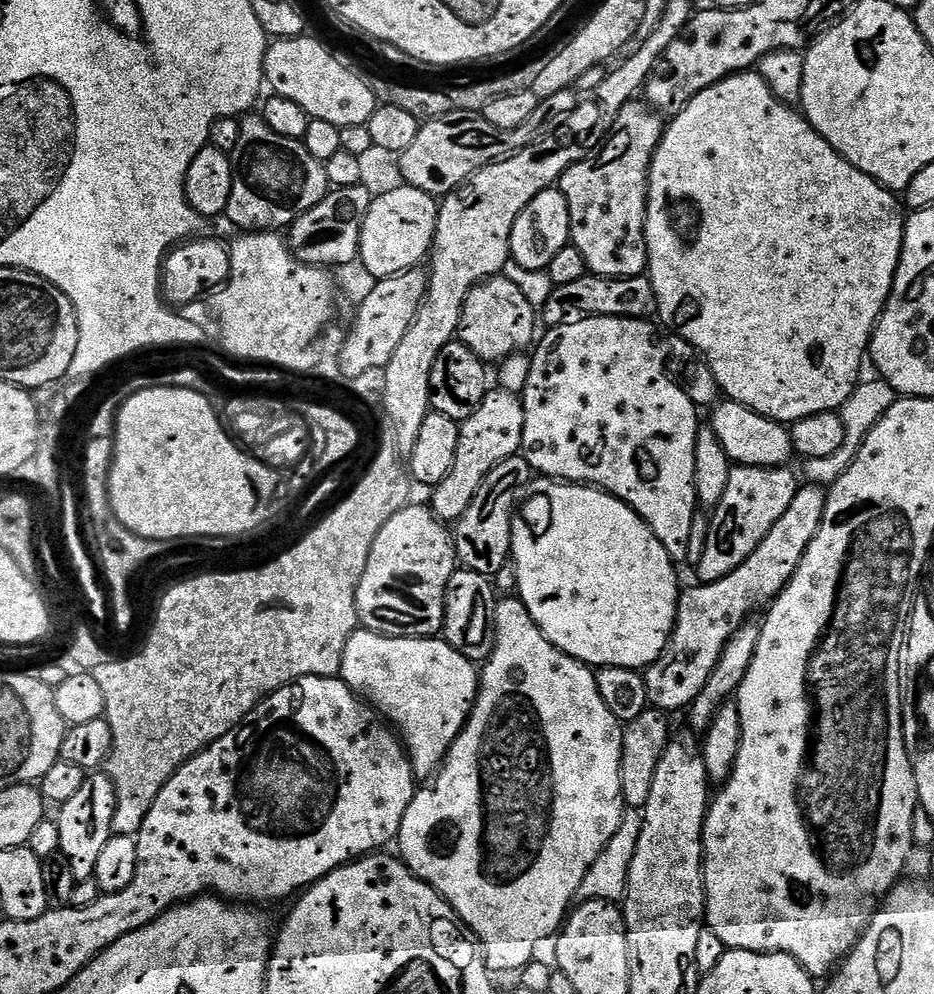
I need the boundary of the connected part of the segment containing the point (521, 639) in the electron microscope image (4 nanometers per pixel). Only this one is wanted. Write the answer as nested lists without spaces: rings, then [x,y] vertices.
[[[504,594],[499,597],[494,606],[494,646],[487,660],[483,661],[482,667],[479,669],[478,675],[480,678],[480,688],[476,691],[476,704],[472,707],[472,712],[468,715],[468,721],[465,722],[463,730],[458,734],[458,738],[449,746],[448,755],[444,757],[444,762],[440,766],[439,772],[436,773],[432,784],[429,788],[421,787],[417,791],[415,798],[410,802],[410,806],[406,810],[406,814],[402,818],[402,826],[398,837],[398,845],[400,844],[399,855],[402,857],[408,869],[417,876],[419,880],[425,880],[426,883],[437,892],[443,900],[455,910],[461,920],[464,922],[465,928],[469,928],[476,937],[484,954],[485,961],[488,965],[489,973],[497,974],[496,972],[512,972],[519,973],[520,969],[525,968],[531,960],[537,959],[540,948],[540,943],[543,940],[551,941],[553,937],[559,933],[566,917],[569,915],[570,909],[573,907],[574,901],[577,899],[580,887],[582,886],[582,878],[586,878],[586,874],[590,870],[590,866],[594,866],[594,858],[598,858],[598,854],[602,854],[602,850],[610,842],[610,838],[614,838],[614,834],[618,834],[618,826],[622,822],[626,805],[622,798],[622,782],[620,781],[620,759],[622,758],[622,738],[624,737],[624,729],[622,722],[618,718],[614,718],[614,714],[610,714],[610,709],[607,708],[606,702],[602,702],[602,694],[598,694],[598,682],[596,681],[596,672],[589,665],[584,664],[580,660],[576,660],[573,656],[567,656],[562,650],[558,650],[551,644],[549,640],[542,634],[542,630],[538,630],[538,626],[534,622],[534,618],[530,618],[530,610],[526,610],[526,606],[515,595]]]

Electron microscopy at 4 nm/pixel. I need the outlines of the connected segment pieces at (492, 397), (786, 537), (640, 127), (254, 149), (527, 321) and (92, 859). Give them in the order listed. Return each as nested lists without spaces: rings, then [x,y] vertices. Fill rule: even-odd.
[[[489,390],[482,398],[482,406],[462,421],[458,438],[458,454],[454,454],[454,466],[450,474],[442,478],[440,484],[431,489],[430,507],[437,518],[445,522],[455,522],[466,514],[470,502],[478,494],[482,482],[490,470],[494,470],[522,448],[524,433],[524,402],[517,393],[503,390]]]
[[[805,483],[797,487],[794,502],[790,502],[786,514],[774,522],[774,530],[762,538],[758,550],[754,550],[738,570],[718,582],[696,582],[693,588],[685,587],[681,591],[668,650],[642,672],[651,707],[675,714],[679,708],[687,709],[694,698],[698,698],[710,674],[714,674],[714,666],[718,666],[726,642],[755,617],[752,616],[755,612],[763,613],[773,600],[778,599],[790,578],[794,578],[810,542],[814,542],[814,534],[818,534],[818,526],[822,526],[827,501],[827,491],[821,485]]]
[[[633,102],[622,106],[612,124],[611,135],[599,149],[560,176],[558,187],[570,210],[570,244],[582,258],[586,258],[586,266],[593,276],[617,280],[645,275],[648,267],[648,247],[644,237],[648,171],[660,139],[664,137],[665,127],[661,113],[647,103]]]
[[[248,114],[240,120],[238,146],[230,155],[232,189],[226,220],[241,233],[287,229],[306,210],[318,206],[330,191],[323,163],[301,141],[274,134],[263,115]]]
[[[503,274],[492,276],[470,290],[462,306],[458,340],[474,350],[480,360],[500,362],[513,354],[523,353],[524,347],[537,339],[536,320],[538,324],[537,308],[526,300],[526,295],[522,294],[514,282]]]
[[[97,770],[85,775],[78,794],[70,798],[70,802],[59,805],[58,834],[60,835],[60,852],[70,862],[70,870],[74,870],[74,878],[91,880],[94,877],[94,866],[98,862],[98,854],[106,847],[106,842],[114,835],[112,823],[116,813],[116,787],[107,771]]]

